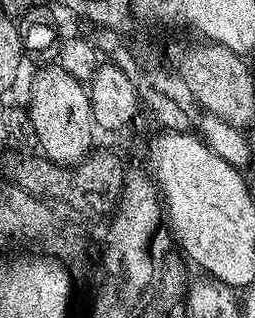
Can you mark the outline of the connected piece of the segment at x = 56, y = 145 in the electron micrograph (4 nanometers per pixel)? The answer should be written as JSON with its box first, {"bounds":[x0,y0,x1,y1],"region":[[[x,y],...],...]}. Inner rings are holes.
{"bounds":[28,66,96,166],"region":[[[59,66],[42,68],[35,74],[34,81],[30,84],[28,111],[32,118],[32,126],[36,126],[41,155],[52,162],[75,166],[95,147],[96,125],[87,85]]]}

